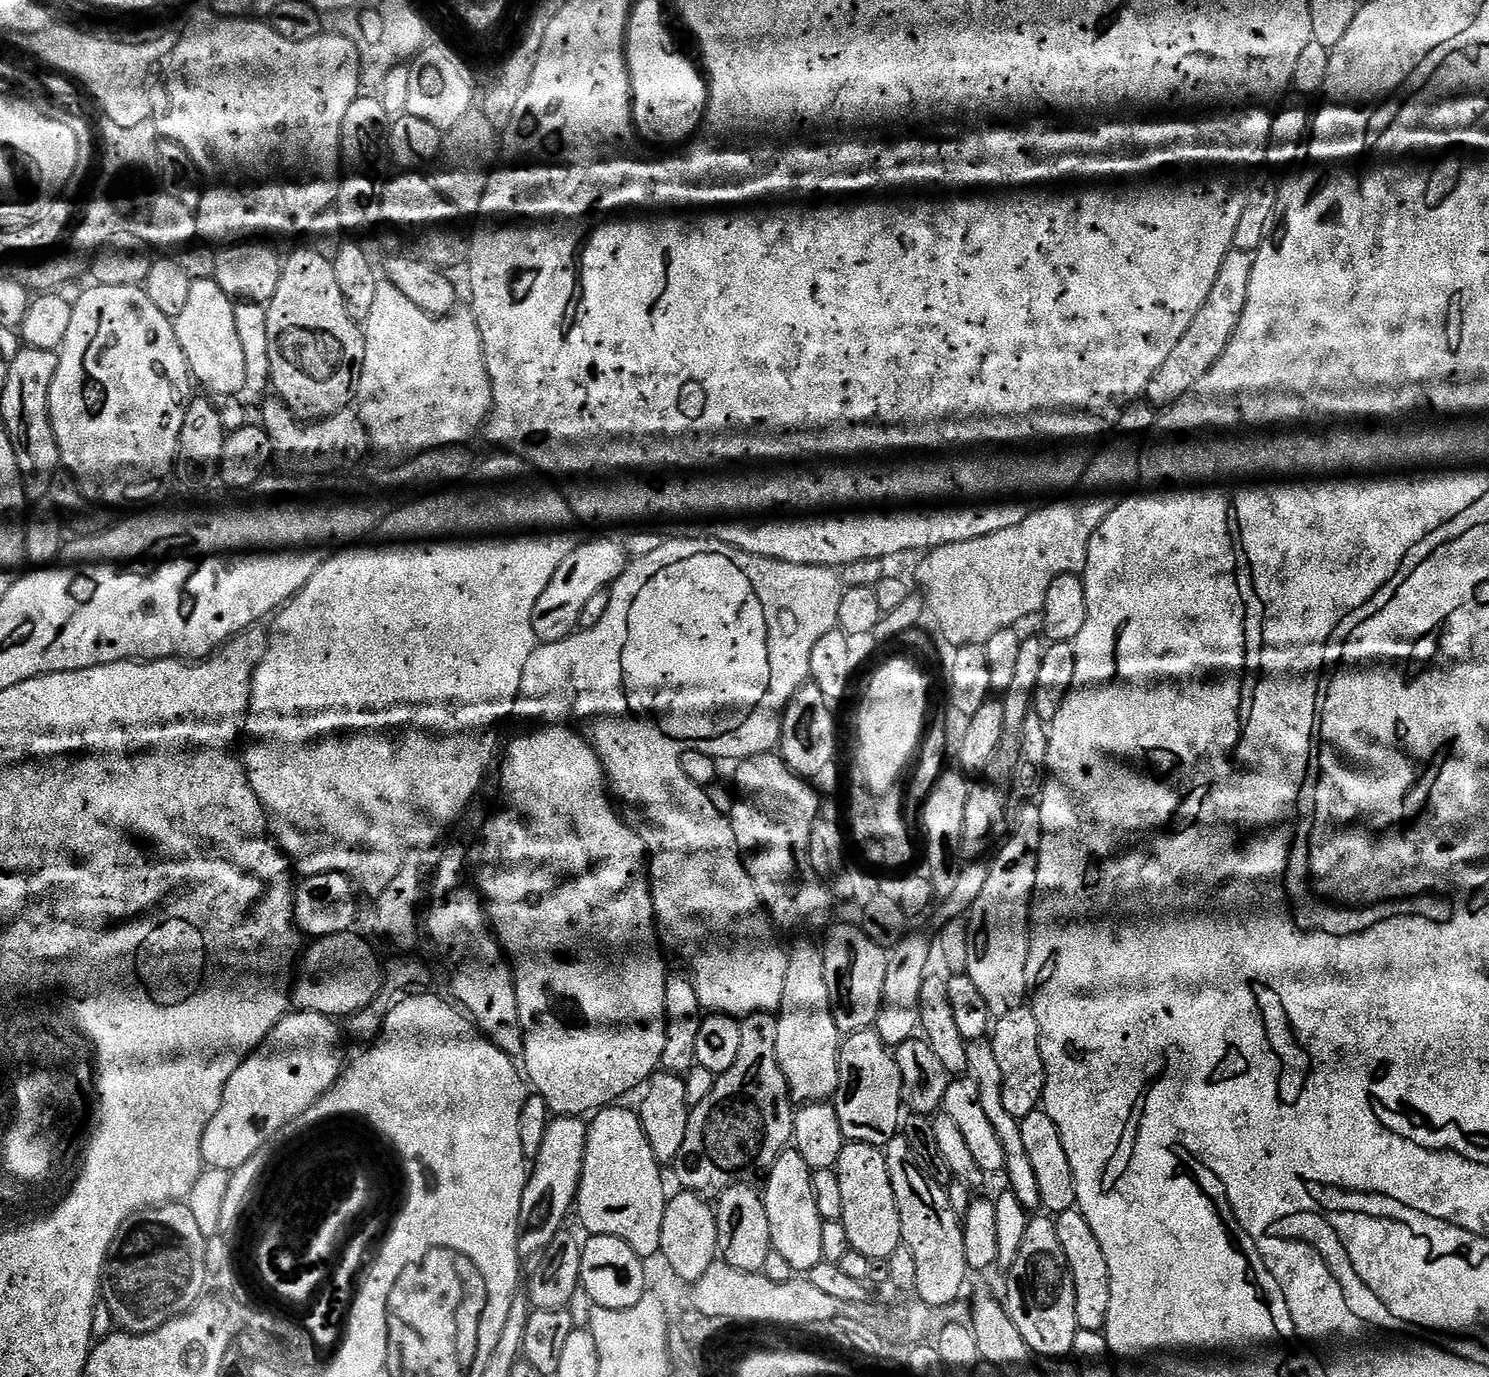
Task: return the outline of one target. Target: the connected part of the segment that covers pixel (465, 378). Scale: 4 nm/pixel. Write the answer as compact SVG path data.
M382 280L370 316L362 322L362 327L366 338L366 362L362 362L354 404L375 451L377 448L388 456L411 458L433 448L467 445L467 440L483 429L492 411L492 383L486 370L480 331L471 311L456 310L451 315L432 316L414 306L396 286Z

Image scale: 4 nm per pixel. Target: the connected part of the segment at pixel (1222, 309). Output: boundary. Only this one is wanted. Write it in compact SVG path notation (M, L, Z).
M1231 251L1226 254L1226 262L1222 262L1222 270L1218 270L1218 278L1214 278L1214 290L1210 290L1210 298L1206 298L1206 306L1198 310L1194 322L1190 322L1190 330L1182 334L1178 346L1162 366L1158 366L1154 378L1150 378L1146 399L1157 410L1169 408L1186 390L1222 358L1222 350L1230 346L1234 338L1234 330L1238 330L1238 322L1242 322L1242 310L1246 310L1246 294L1250 294L1250 274L1254 256L1250 252Z

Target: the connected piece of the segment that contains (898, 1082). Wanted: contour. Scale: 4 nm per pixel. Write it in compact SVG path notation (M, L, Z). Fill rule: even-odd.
M874 1030L853 1032L840 1046L840 1081L834 1097L838 1126L842 1126L845 1141L854 1144L869 1144L875 1148L887 1148L890 1141L902 1128L902 1074L893 1049L882 1042Z

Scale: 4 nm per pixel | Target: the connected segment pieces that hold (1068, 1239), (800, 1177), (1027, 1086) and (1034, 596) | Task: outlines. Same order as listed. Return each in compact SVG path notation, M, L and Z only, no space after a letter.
M1079 1208L1059 1213L1055 1221L1058 1239L1062 1241L1062 1250L1066 1250L1066 1262L1070 1262L1070 1274L1074 1274L1074 1314L1077 1329L1103 1332L1106 1326L1106 1314L1110 1310L1110 1266L1106 1266L1102 1246L1098 1246L1098 1238L1094 1238L1094 1230L1090 1230L1090 1222L1086 1222Z
M794 1150L784 1151L774 1162L774 1166L768 1171L766 1183L762 1188L764 1205L766 1206L766 1218L770 1218L770 1238L772 1239L772 1251L782 1254L786 1262L797 1274L806 1274L814 1266L818 1266L823 1260L822 1254L822 1226L823 1218L818 1214L818 1202L814 1202L814 1186L812 1185L813 1169L806 1166L806 1162Z
M1031 1007L1010 1010L1010 1014L999 1017L990 1032L994 1055L1002 1070L1002 1103L1006 1111L1016 1120L1024 1120L1026 1114L1037 1111L1044 1099L1044 1063L1040 1049L1038 1018L1034 1018Z
M1116 444L1098 456L1089 463L1082 481L1083 487L1088 487L1092 496L1064 500L1061 504L1050 505L1049 508L1041 507L1031 516L1027 516L1017 528L987 536L982 540L937 548L921 559L924 561L916 570L916 580L920 583L918 592L923 596L927 615L930 620L932 616L941 637L957 648L967 644L986 645L1000 630L1016 628L1023 620L1030 619L1035 612L1036 615L1043 613L1046 592L1050 590L1050 586L1054 586L1058 578L1083 573L1090 550L1090 538L1103 526L1105 518L1112 513L1114 507L1114 500L1104 495L1107 492L1116 492L1119 488L1128 488L1132 483L1135 485L1142 467L1141 453L1136 453L1124 444Z

